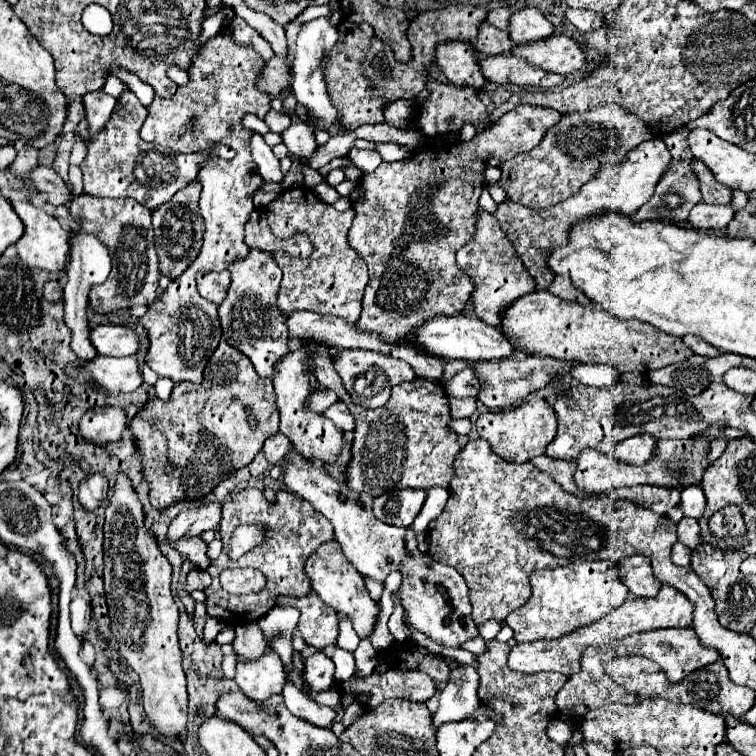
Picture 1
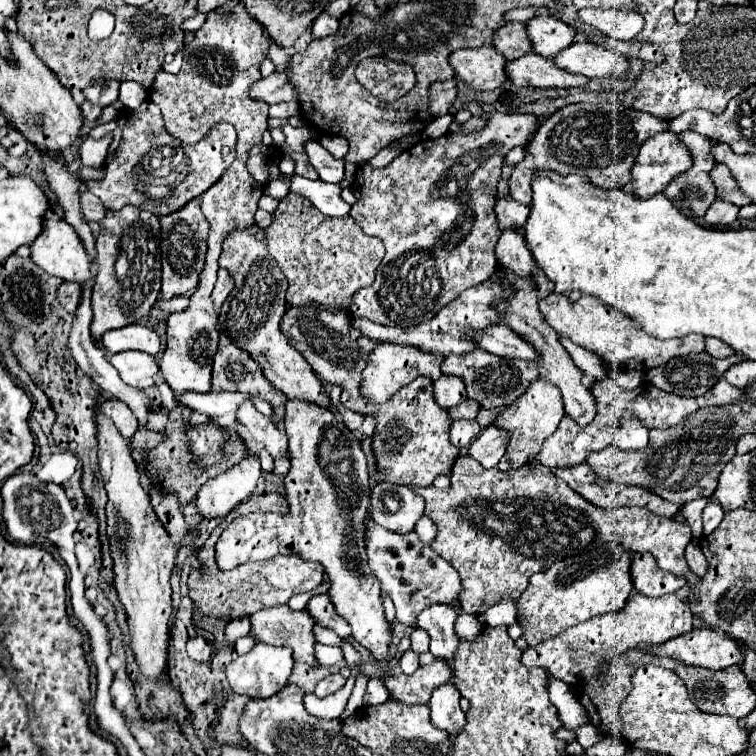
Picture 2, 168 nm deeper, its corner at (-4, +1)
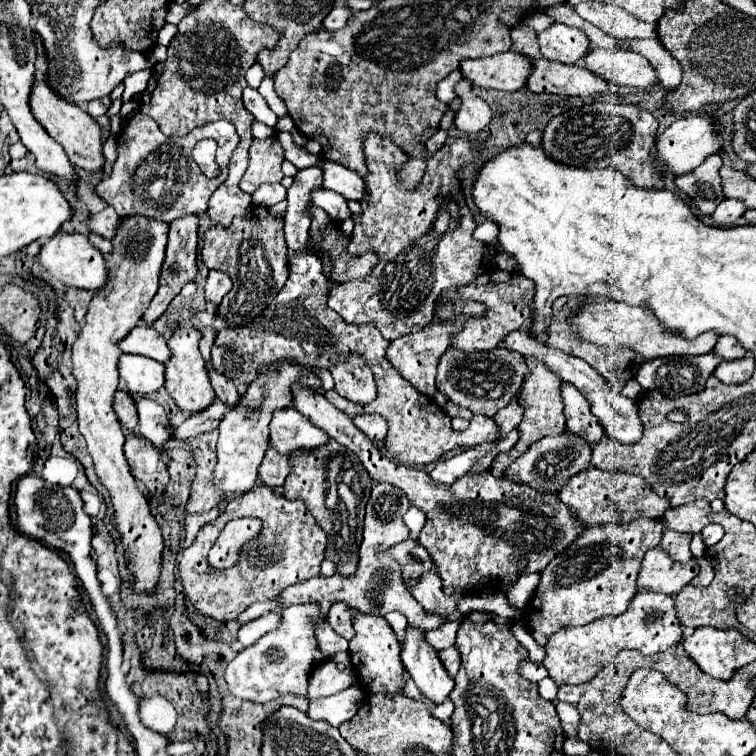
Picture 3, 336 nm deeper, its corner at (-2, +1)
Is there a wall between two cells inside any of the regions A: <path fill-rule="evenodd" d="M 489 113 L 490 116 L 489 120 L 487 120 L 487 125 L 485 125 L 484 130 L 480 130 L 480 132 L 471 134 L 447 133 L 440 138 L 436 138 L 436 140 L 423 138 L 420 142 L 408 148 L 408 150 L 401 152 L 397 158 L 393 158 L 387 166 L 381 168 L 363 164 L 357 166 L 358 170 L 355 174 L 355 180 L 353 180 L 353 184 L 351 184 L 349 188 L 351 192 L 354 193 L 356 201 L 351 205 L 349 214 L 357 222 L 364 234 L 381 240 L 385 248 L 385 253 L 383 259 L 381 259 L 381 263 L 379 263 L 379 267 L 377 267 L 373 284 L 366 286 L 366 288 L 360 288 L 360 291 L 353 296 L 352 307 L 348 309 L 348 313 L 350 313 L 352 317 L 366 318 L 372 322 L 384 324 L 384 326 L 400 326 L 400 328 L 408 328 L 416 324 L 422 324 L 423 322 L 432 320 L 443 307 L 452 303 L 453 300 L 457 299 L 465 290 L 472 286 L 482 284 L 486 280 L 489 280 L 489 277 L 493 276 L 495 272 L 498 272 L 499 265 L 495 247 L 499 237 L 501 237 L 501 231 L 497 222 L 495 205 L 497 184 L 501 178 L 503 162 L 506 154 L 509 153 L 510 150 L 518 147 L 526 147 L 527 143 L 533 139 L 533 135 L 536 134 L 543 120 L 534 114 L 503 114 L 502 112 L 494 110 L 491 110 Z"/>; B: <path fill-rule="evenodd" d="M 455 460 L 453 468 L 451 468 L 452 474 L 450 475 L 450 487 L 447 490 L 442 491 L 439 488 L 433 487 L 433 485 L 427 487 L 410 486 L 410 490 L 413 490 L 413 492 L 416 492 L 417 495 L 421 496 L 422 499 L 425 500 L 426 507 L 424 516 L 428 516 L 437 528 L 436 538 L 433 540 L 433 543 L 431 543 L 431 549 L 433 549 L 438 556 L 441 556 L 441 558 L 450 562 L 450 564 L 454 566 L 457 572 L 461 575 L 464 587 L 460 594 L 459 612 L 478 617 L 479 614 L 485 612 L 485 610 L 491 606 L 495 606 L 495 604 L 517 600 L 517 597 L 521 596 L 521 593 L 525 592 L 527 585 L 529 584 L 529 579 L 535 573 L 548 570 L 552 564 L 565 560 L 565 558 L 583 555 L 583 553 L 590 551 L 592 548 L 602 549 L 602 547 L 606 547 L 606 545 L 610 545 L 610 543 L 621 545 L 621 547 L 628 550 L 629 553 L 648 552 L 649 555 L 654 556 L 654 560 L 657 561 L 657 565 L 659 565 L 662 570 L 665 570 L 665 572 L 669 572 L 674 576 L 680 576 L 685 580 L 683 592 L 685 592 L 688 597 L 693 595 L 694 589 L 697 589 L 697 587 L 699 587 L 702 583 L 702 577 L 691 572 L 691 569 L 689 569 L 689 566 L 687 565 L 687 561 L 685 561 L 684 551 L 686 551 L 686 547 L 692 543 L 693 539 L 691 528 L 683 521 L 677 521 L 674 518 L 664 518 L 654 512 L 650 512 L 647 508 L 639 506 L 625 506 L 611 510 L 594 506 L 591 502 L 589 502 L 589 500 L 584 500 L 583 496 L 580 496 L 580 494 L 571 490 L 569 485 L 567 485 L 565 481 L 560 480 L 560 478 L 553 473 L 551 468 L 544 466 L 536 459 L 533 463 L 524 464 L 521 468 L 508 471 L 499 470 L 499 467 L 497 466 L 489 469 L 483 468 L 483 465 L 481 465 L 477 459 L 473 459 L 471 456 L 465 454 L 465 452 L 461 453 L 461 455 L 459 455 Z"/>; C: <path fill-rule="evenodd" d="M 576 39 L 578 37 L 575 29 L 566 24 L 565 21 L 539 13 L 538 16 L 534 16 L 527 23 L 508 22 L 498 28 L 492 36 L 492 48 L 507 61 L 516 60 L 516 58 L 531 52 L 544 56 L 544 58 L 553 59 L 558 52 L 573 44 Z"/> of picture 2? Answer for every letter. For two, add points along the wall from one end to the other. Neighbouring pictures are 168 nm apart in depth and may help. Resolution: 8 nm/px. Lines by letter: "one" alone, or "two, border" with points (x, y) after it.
A: one
B: one
C: two, border (526, 23), (526, 36), (532, 51)

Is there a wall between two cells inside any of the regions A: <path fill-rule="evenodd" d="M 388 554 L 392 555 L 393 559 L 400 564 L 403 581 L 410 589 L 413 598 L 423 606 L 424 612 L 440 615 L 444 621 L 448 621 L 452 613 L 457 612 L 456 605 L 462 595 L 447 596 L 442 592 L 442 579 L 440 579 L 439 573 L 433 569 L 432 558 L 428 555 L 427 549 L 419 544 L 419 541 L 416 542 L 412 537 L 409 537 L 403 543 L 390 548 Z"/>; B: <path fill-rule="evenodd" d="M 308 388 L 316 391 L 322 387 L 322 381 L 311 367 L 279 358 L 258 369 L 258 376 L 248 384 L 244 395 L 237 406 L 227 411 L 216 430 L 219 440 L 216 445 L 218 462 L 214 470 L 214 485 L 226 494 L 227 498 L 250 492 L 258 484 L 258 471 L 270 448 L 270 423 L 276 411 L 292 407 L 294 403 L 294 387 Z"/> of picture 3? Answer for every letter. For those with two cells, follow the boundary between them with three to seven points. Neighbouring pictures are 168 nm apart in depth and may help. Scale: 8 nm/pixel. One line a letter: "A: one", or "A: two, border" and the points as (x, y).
A: two, border (433, 569), (425, 569), (415, 579), (410, 588)
B: one

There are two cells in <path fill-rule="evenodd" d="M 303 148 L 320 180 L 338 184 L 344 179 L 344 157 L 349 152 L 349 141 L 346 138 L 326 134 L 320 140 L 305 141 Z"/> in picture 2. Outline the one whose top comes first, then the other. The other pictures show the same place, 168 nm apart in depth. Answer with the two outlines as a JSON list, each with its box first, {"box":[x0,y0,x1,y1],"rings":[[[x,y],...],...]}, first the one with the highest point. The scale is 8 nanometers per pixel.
[{"box":[318,134,349,160],"rings":[[[326,134],[322,135],[322,138],[318,141],[325,150],[329,151],[330,154],[336,158],[336,160],[344,160],[344,157],[349,152],[349,141],[342,136]]]},{"box":[303,140,345,184],"rings":[[[307,140],[303,144],[304,152],[309,163],[318,173],[320,180],[338,184],[345,177],[344,160],[336,160],[329,151],[325,150],[318,140]]]}]

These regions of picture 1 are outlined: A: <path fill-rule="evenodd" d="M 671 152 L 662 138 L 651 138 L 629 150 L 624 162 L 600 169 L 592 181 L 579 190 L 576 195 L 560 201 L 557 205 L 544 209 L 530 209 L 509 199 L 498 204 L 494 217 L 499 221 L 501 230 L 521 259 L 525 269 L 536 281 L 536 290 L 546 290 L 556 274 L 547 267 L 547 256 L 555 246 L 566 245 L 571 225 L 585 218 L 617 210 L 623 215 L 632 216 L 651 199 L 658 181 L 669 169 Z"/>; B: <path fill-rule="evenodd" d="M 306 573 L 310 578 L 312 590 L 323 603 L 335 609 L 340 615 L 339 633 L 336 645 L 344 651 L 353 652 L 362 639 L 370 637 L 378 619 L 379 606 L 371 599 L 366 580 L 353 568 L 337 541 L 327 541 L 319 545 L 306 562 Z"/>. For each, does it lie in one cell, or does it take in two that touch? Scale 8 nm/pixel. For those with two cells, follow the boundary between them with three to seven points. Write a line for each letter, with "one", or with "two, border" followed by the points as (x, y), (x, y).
A: one
B: two, border (340, 615), (344, 615), (350, 620), (353, 630), (361, 639)

